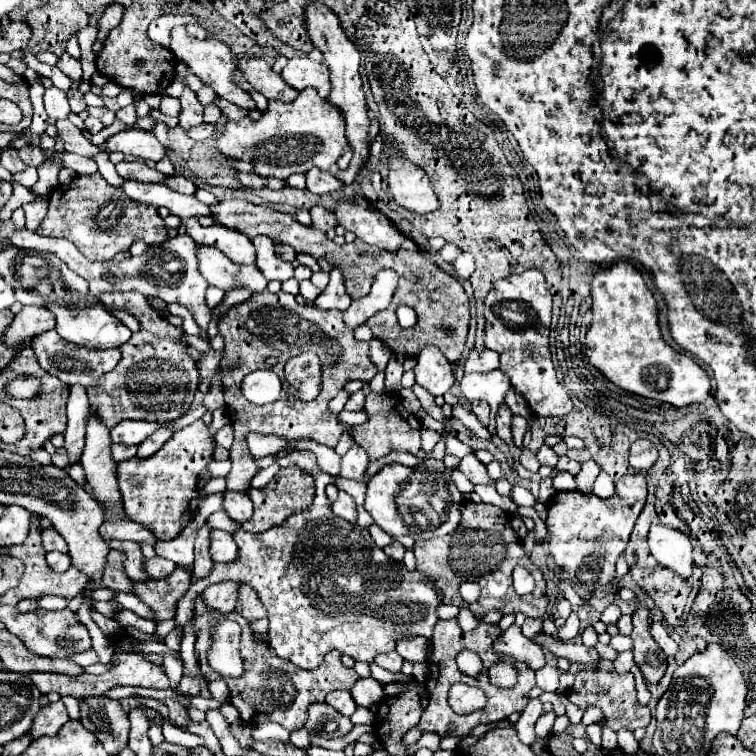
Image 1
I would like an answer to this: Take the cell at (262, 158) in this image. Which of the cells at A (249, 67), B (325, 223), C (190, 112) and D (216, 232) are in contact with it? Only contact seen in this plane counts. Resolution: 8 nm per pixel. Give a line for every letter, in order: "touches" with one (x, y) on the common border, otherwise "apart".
A: touches (284, 101)
B: apart
C: apart
D: apart

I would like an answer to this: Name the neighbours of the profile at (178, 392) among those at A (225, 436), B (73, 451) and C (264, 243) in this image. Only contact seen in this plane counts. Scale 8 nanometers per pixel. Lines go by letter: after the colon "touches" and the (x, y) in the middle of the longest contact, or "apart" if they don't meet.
A: apart
B: touches (87, 397)
C: apart

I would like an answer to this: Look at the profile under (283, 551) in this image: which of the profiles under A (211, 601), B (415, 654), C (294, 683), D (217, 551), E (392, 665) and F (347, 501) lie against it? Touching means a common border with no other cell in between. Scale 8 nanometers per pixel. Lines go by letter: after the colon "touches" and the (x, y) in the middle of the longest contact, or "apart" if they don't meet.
A: touches (217, 582)
B: touches (411, 638)
C: touches (299, 665)
D: touches (236, 557)
E: touches (382, 653)
F: touches (339, 515)

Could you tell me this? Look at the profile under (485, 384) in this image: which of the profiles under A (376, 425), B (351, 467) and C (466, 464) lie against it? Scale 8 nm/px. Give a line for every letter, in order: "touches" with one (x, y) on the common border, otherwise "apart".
A: apart
B: apart
C: apart

